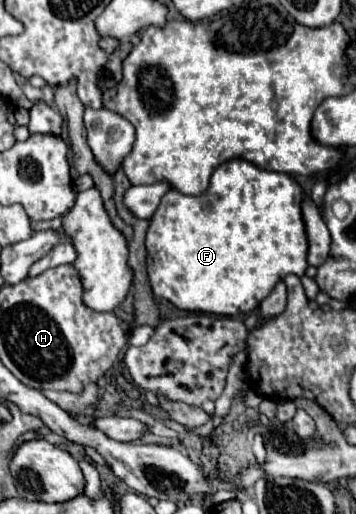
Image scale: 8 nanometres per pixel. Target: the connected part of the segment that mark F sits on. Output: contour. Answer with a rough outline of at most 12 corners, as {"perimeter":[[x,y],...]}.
{"perimeter":[[246,160],[168,190],[154,298],[252,312],[304,276],[302,188]]}

